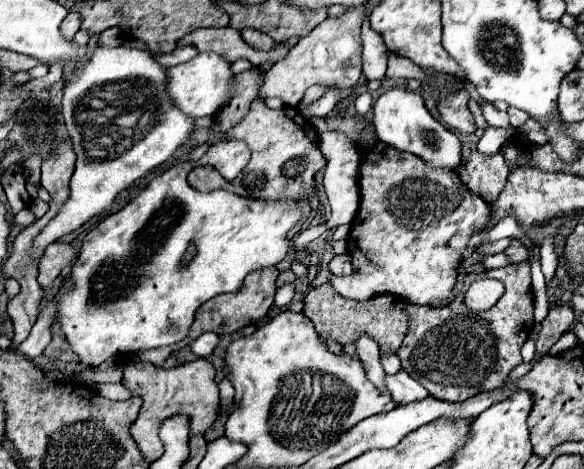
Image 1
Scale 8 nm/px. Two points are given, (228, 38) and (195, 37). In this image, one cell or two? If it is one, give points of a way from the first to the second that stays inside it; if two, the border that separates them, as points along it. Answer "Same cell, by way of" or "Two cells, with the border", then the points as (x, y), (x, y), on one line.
Same cell, by way of (211, 35)

